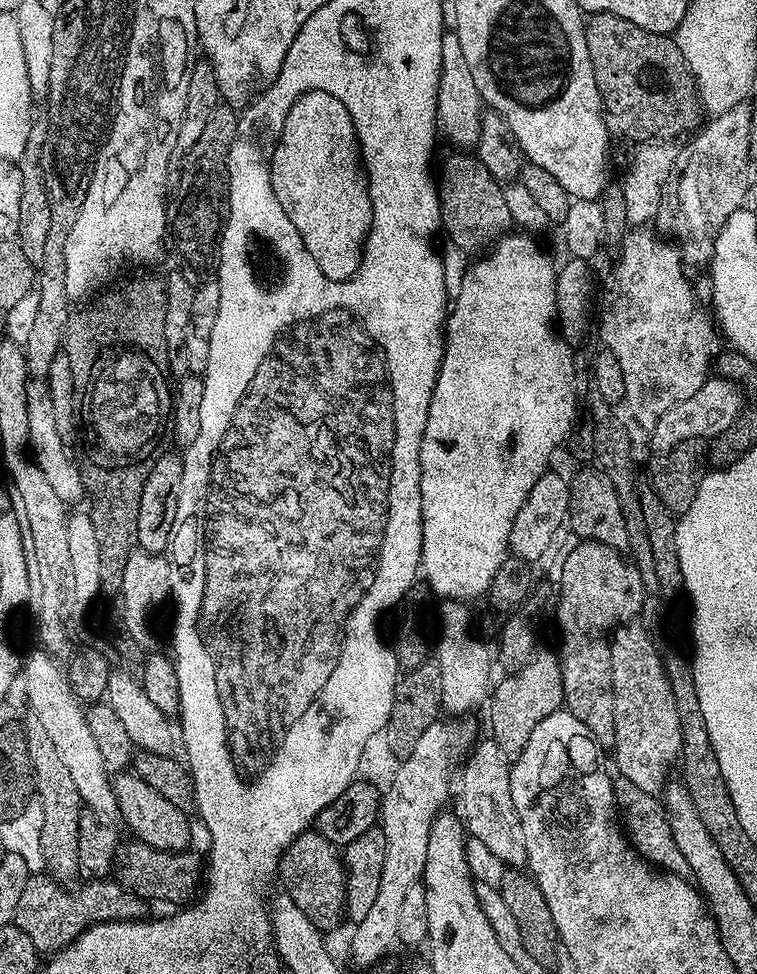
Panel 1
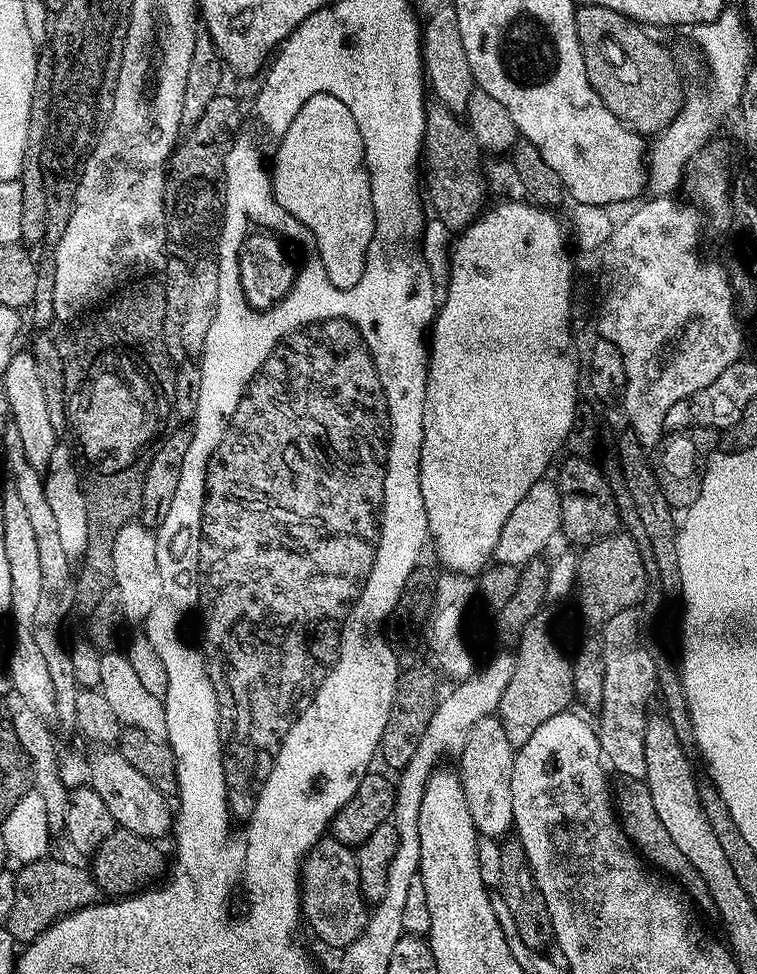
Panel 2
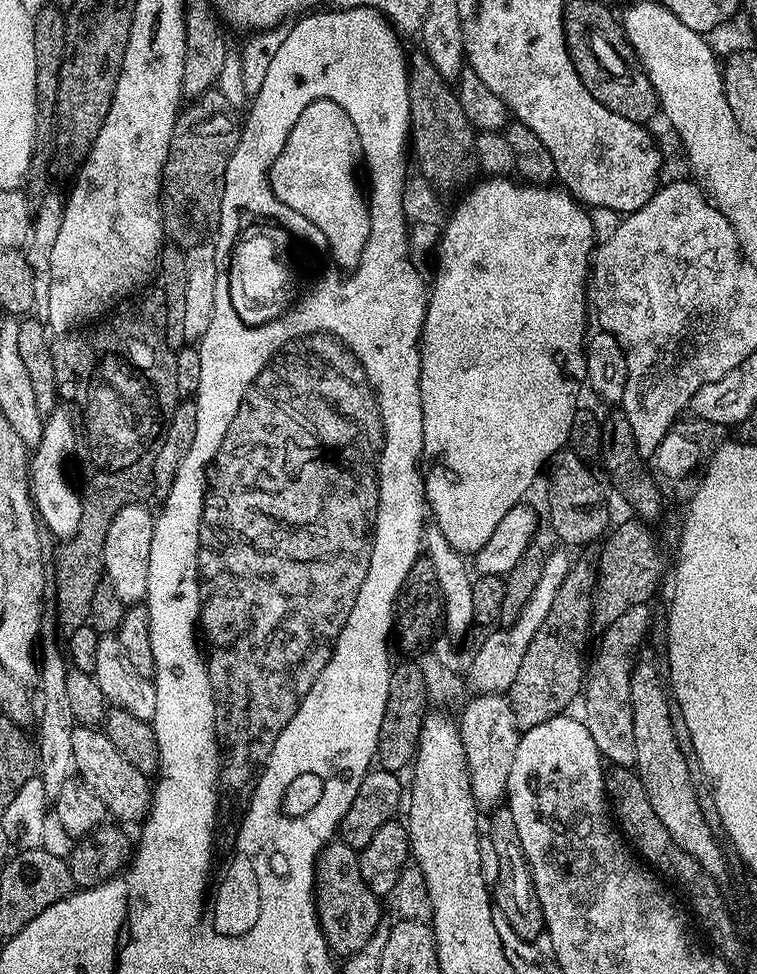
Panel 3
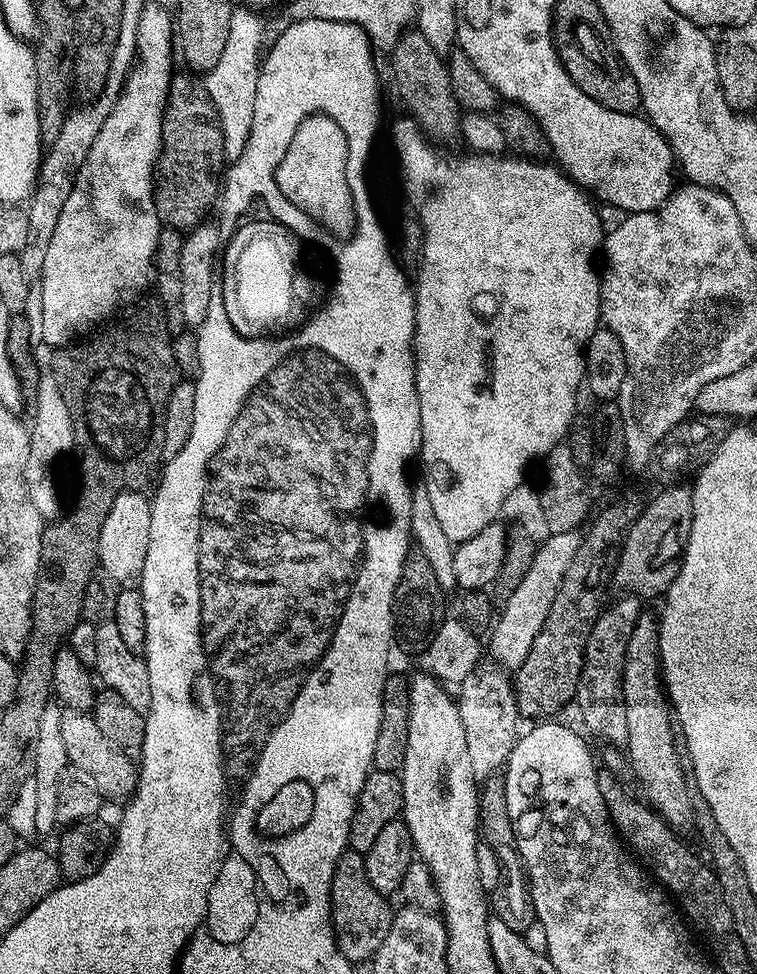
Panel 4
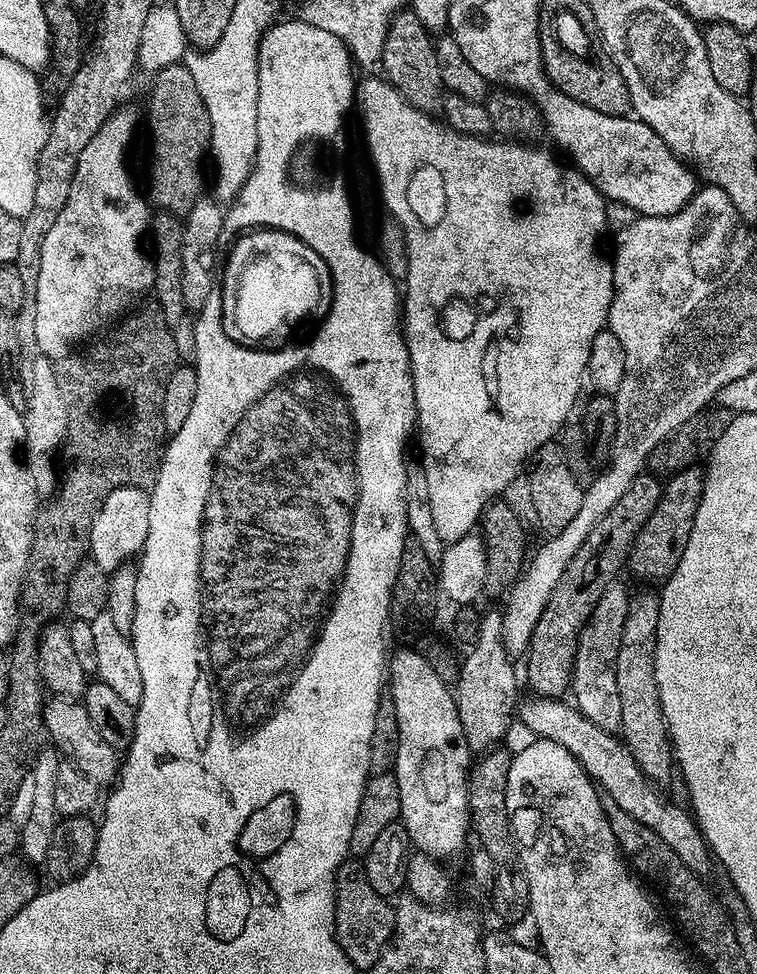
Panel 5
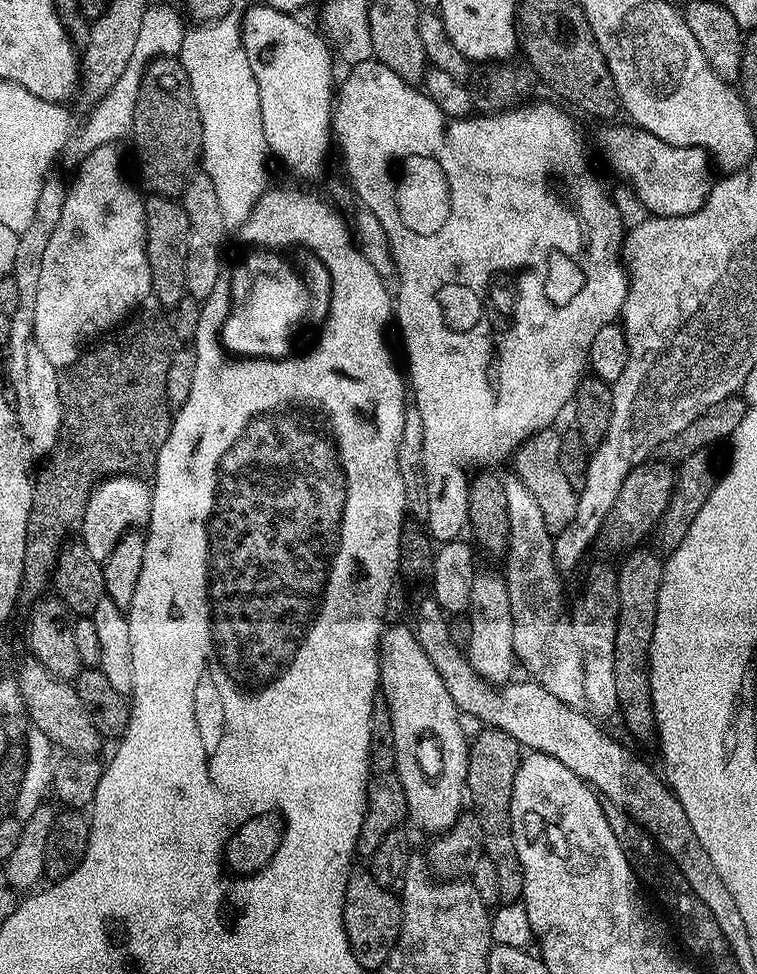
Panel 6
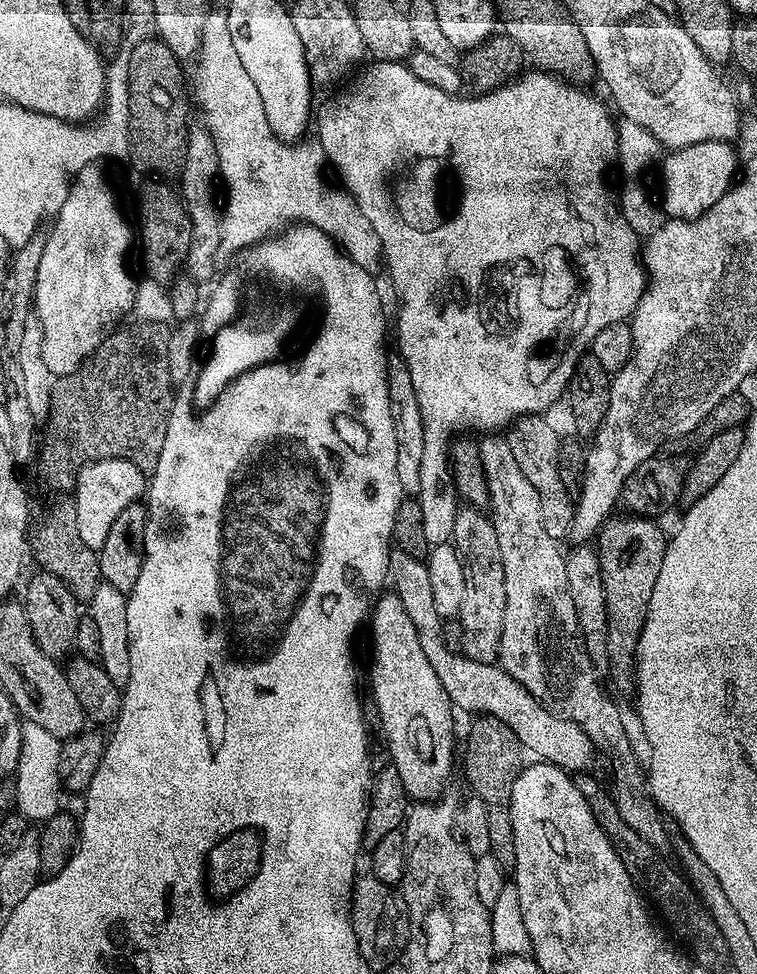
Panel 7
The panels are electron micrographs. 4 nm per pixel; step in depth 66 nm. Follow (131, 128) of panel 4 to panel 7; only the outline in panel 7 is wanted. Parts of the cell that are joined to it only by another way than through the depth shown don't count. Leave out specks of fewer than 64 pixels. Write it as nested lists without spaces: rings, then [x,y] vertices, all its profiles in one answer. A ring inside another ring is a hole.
[[[99,163],[88,164],[73,179],[72,184],[68,187],[66,194],[66,202],[62,202],[59,212],[54,217],[56,225],[52,228],[52,233],[46,236],[44,240],[44,249],[42,250],[42,262],[38,262],[38,278],[36,279],[36,294],[34,297],[34,316],[39,320],[42,326],[42,358],[46,358],[46,366],[50,366],[53,377],[59,378],[66,374],[74,374],[74,370],[78,370],[84,364],[85,360],[92,355],[94,350],[98,350],[98,346],[106,337],[121,323],[127,312],[131,313],[136,306],[136,289],[137,281],[132,281],[132,276],[128,273],[128,264],[124,259],[128,256],[128,247],[131,246],[132,240],[134,244],[134,228],[128,225],[128,220],[124,217],[124,212],[120,209],[120,204],[116,201],[116,192],[108,185],[108,180],[104,177],[104,172],[100,169]]]

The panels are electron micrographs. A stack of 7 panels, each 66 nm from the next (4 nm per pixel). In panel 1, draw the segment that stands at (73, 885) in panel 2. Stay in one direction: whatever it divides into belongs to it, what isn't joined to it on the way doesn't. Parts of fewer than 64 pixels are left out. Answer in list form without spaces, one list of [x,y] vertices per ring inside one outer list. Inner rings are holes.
[[[47,874],[29,875],[26,887],[18,898],[12,924],[30,936],[40,954],[55,954],[74,943],[91,924],[143,920],[149,915],[149,901],[128,892],[112,878],[88,878],[81,888],[65,886]]]

